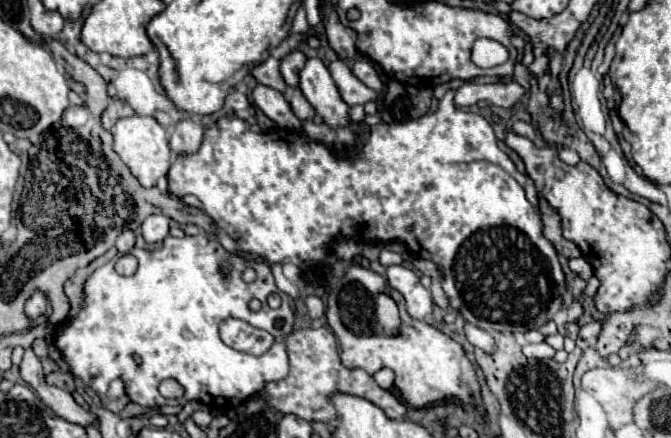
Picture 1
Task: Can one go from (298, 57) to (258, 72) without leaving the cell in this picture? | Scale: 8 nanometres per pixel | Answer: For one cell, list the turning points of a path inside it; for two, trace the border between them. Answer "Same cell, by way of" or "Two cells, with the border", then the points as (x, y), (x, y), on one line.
Two cells, with the border (280, 62), (279, 65), (283, 76), (283, 81), (286, 83), (288, 90)

